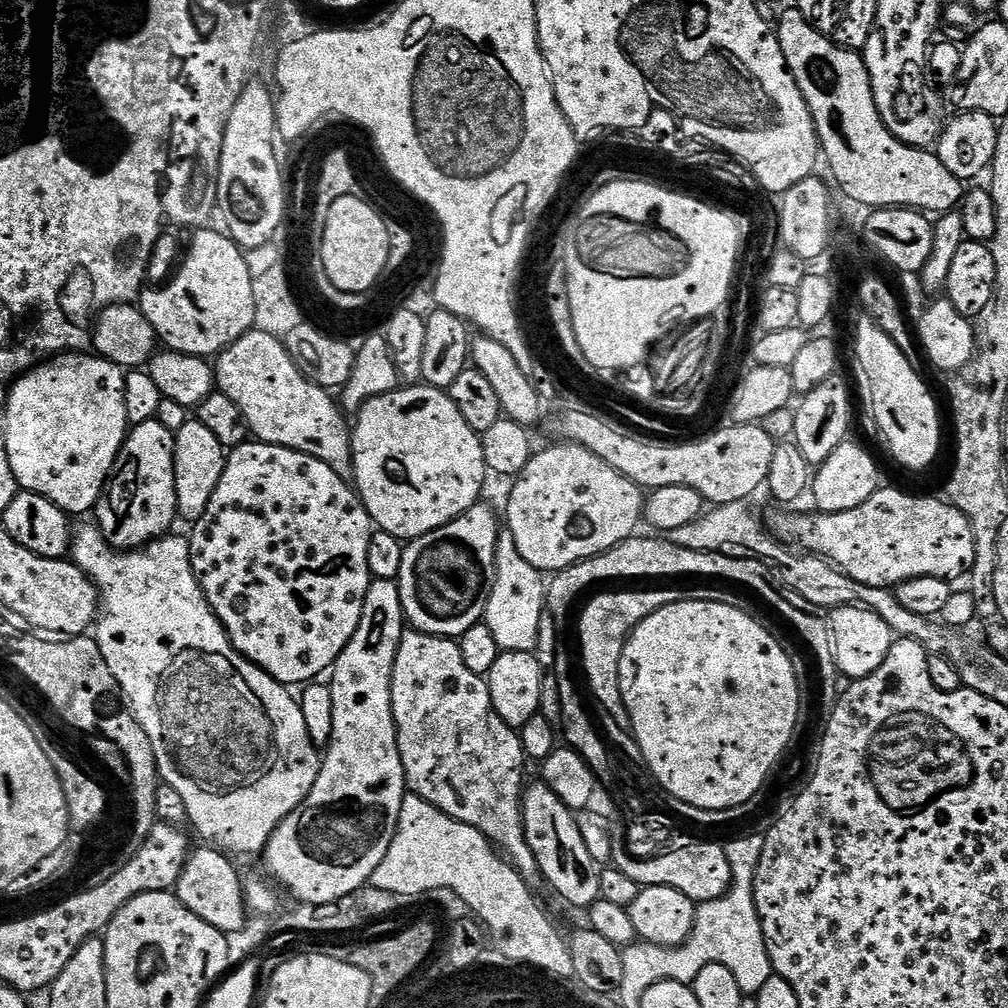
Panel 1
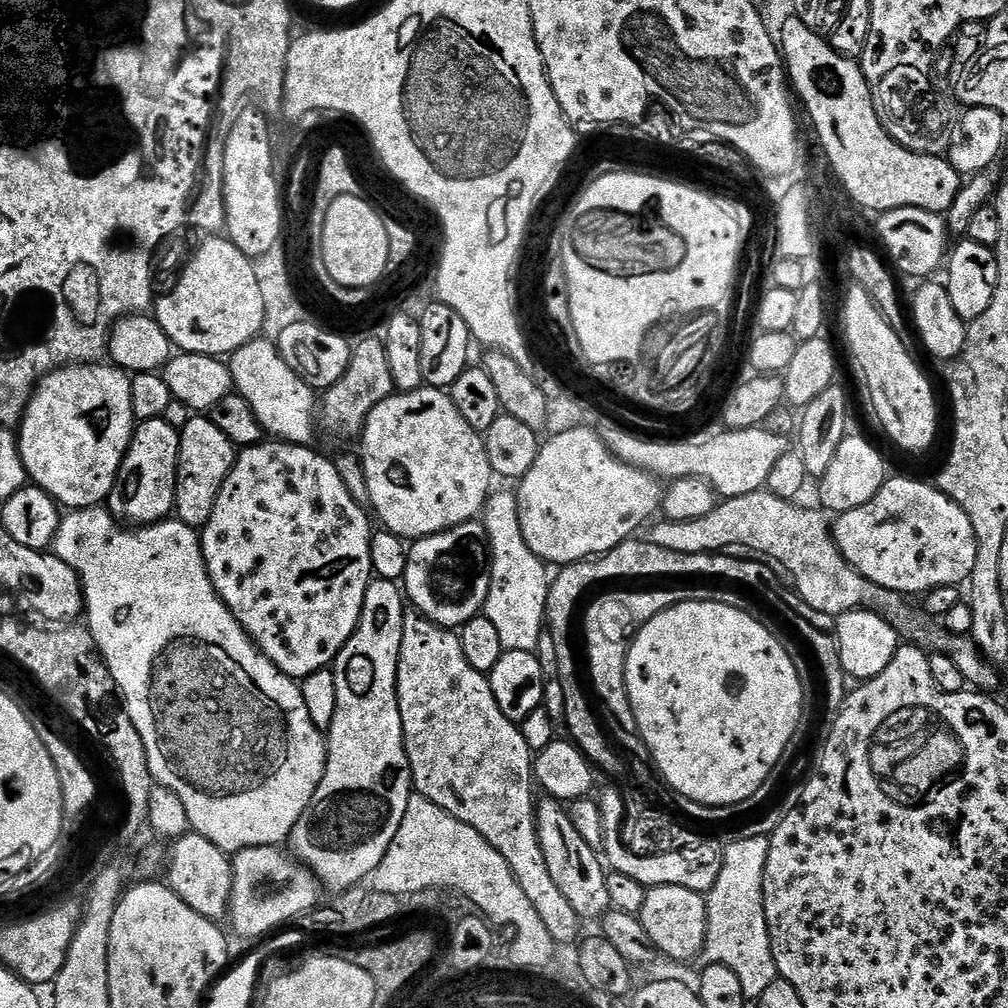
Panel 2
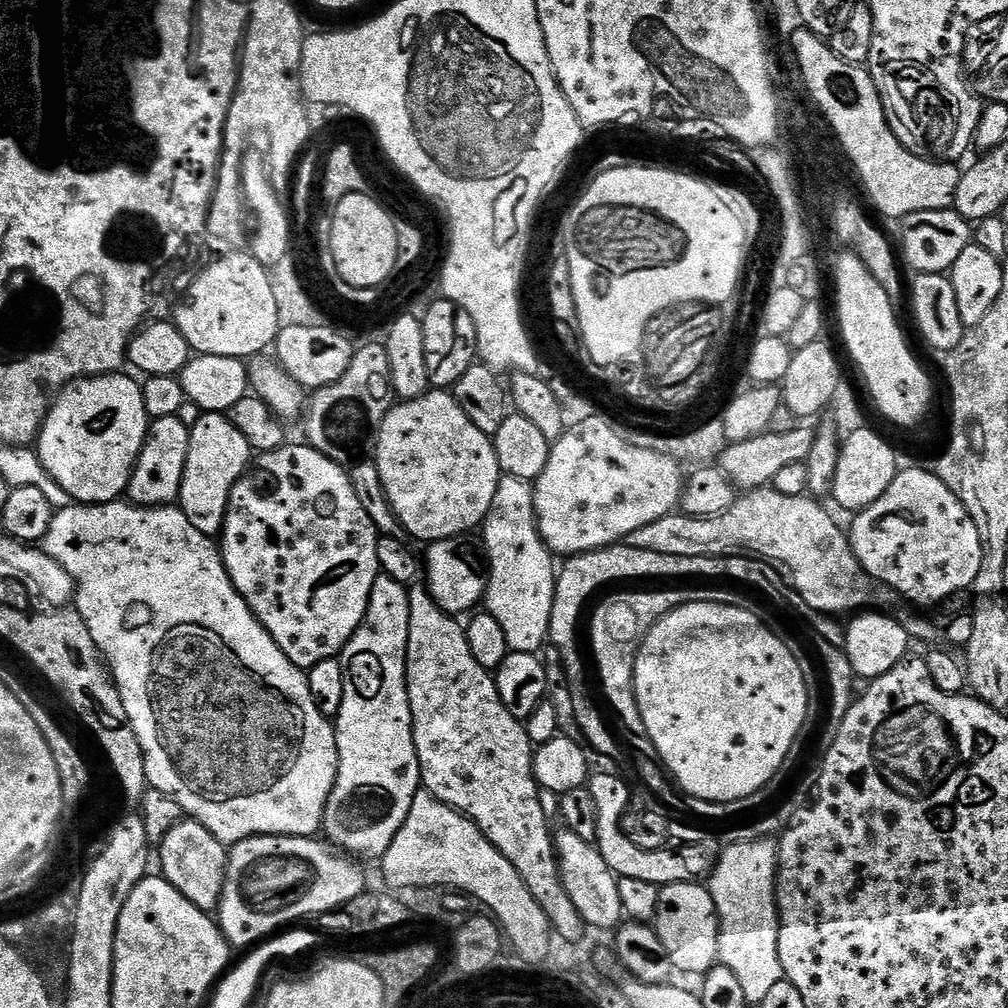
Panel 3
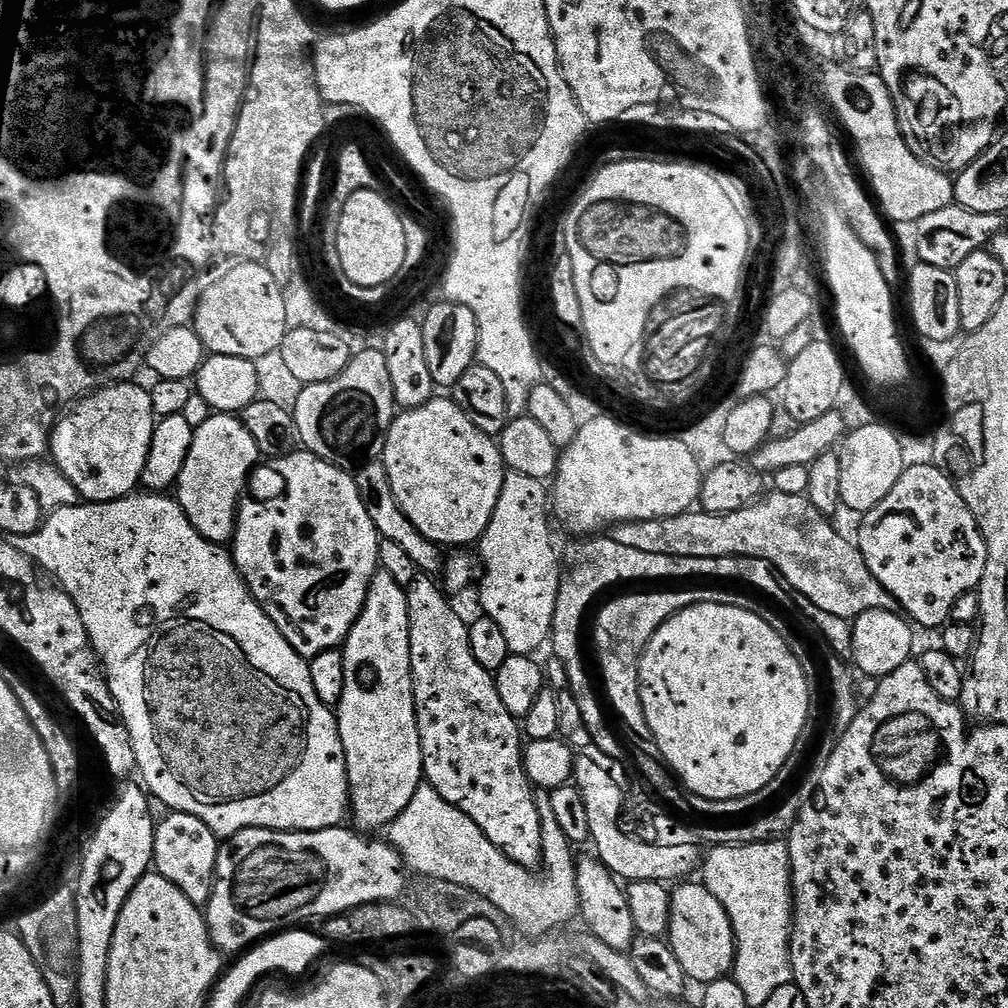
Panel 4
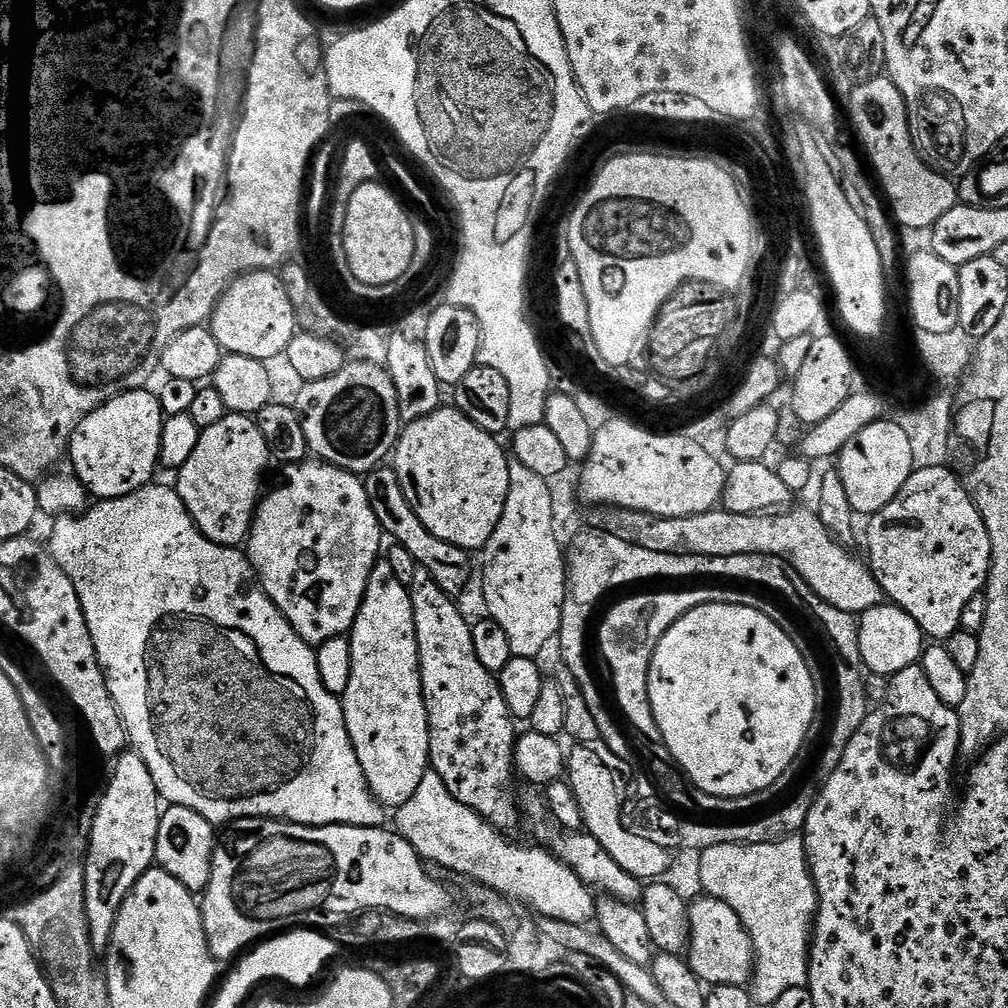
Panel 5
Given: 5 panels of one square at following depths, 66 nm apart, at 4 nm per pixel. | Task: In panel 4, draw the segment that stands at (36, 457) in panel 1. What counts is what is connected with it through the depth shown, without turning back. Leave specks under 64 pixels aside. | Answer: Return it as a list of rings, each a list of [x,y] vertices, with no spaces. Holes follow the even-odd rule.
[[[136,382],[110,384],[99,388],[91,396],[83,397],[69,416],[61,415],[52,430],[50,460],[73,483],[80,498],[94,504],[105,504],[131,496],[141,487],[140,479],[150,454],[150,442],[154,438],[156,421],[152,394],[147,387],[139,388]]]

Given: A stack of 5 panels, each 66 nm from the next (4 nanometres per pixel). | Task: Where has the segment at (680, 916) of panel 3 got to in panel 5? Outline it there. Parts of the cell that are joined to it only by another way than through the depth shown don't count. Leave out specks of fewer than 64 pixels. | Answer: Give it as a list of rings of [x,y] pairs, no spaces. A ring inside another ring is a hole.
[[[707,894],[693,899],[688,907],[688,935],[686,947],[686,959],[688,967],[694,970],[694,974],[701,982],[708,986],[717,984],[747,985],[752,979],[754,967],[754,953],[752,951],[752,939],[748,937],[747,930],[742,926],[738,914],[726,906],[726,902],[716,900]]]

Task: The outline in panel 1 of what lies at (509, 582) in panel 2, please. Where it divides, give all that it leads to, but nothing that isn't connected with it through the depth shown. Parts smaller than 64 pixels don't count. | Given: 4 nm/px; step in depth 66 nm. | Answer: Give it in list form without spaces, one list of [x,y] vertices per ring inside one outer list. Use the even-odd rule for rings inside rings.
[[[504,530],[496,537],[496,573],[483,623],[490,626],[501,652],[535,653],[542,614],[546,611],[546,576],[539,572],[514,546],[514,538]]]

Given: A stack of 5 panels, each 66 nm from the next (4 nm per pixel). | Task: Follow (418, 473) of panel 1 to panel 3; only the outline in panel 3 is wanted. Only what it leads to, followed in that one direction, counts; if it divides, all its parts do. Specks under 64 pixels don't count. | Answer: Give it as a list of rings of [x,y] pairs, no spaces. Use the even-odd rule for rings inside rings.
[[[430,390],[422,398],[393,403],[392,409],[388,411],[386,418],[382,422],[380,431],[376,433],[374,463],[378,466],[378,474],[382,478],[382,486],[386,490],[386,498],[398,518],[401,529],[405,533],[409,532],[416,540],[424,540],[423,542],[445,540],[446,538],[467,536],[475,533],[475,528],[477,531],[484,523],[486,514],[490,510],[490,502],[494,502],[494,494],[498,494],[498,486],[502,475],[498,456],[495,454],[493,437],[482,434],[482,430],[478,430],[478,426],[474,426],[474,422],[470,422],[470,418],[466,418],[466,414],[462,414],[462,406],[458,406],[455,395],[448,390]]]

